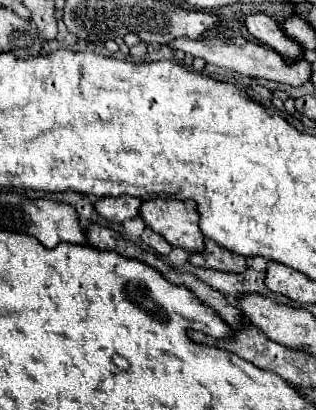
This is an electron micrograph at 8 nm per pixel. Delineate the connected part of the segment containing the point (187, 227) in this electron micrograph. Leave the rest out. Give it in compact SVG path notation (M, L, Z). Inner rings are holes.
M158 197L144 201L140 217L172 247L182 247L188 253L204 251L204 235L198 225L196 203L174 197Z

